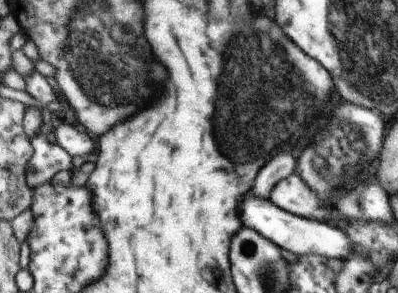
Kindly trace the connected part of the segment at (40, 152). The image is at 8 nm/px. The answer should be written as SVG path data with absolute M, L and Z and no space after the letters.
M43 124L39 131L38 134L41 134L39 137L30 137L35 153L33 153L31 161L27 163L27 167L32 170L25 174L25 181L33 191L39 185L49 183L59 171L71 171L73 168L73 157L59 145L49 143L46 140L46 135L51 131L51 125Z

